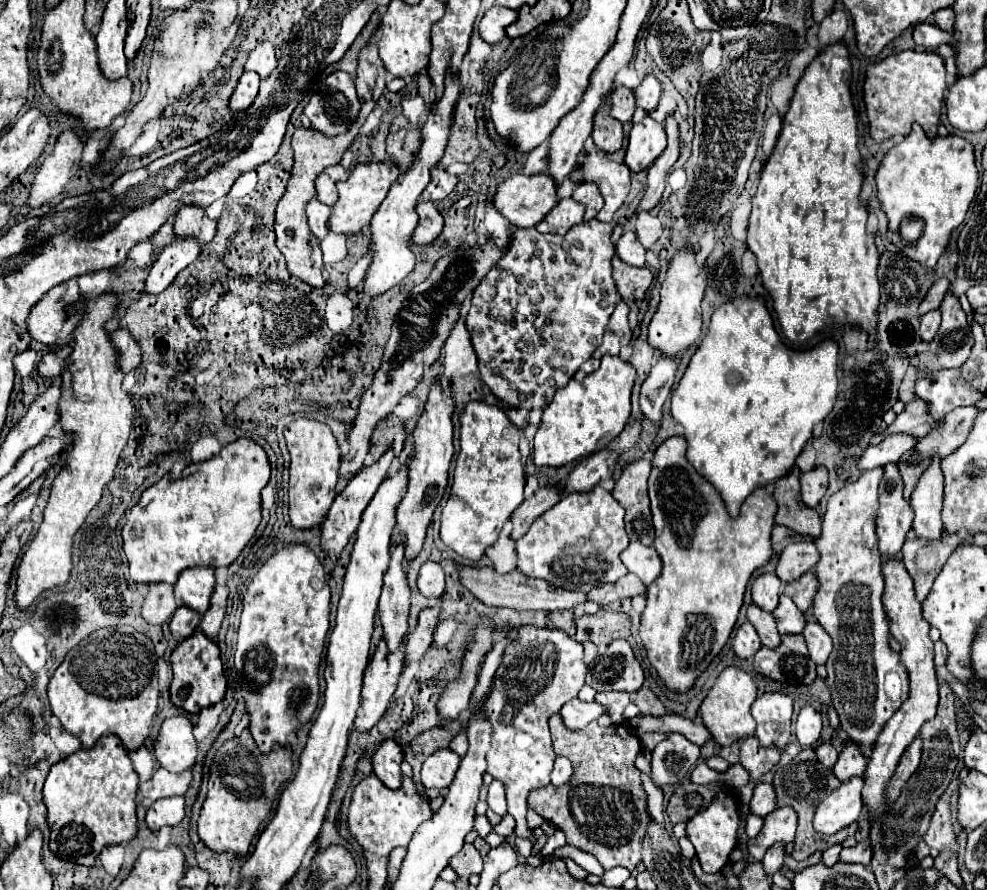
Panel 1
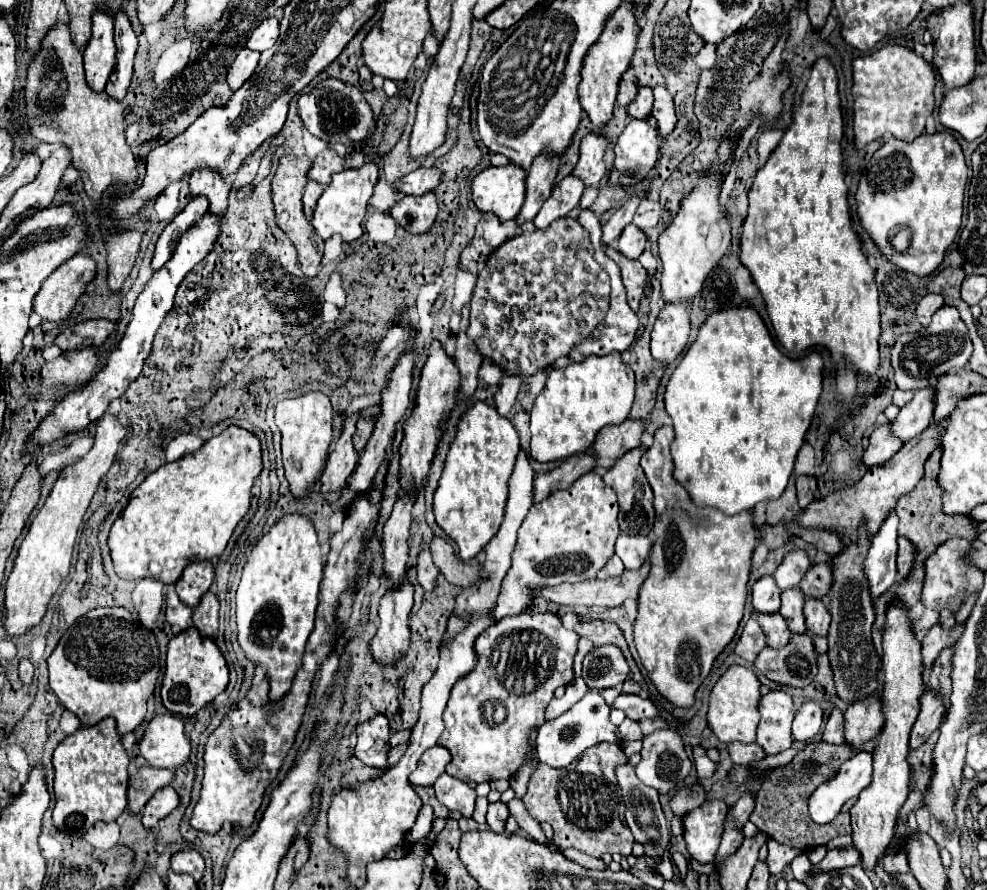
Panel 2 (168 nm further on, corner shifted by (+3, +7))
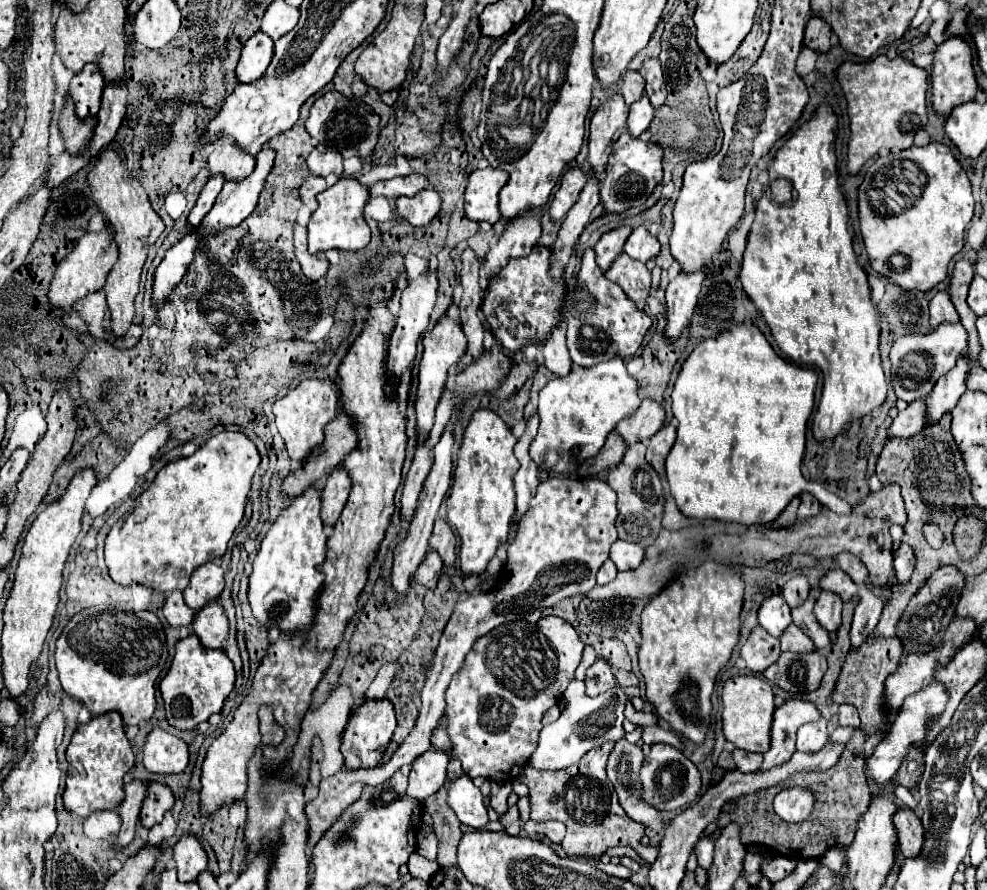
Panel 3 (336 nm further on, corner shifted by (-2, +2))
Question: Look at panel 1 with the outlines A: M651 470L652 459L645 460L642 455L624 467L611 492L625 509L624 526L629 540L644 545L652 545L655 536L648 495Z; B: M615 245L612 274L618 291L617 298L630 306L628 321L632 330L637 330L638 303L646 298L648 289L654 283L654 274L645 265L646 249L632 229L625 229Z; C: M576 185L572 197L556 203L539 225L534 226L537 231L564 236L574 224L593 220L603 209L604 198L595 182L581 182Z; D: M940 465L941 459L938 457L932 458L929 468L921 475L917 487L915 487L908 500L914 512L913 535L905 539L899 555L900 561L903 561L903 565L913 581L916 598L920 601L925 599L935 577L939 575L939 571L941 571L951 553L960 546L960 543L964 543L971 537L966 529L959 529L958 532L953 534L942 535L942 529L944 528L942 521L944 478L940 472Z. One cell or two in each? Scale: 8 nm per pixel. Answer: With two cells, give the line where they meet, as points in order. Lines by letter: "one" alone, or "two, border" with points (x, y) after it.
A: one
B: two, border (616, 255), (631, 265), (645, 266)
C: two, border (571, 197), (580, 201), (585, 206), (582, 215), (583, 220)
D: two, border (912, 535), (934, 540), (942, 537)

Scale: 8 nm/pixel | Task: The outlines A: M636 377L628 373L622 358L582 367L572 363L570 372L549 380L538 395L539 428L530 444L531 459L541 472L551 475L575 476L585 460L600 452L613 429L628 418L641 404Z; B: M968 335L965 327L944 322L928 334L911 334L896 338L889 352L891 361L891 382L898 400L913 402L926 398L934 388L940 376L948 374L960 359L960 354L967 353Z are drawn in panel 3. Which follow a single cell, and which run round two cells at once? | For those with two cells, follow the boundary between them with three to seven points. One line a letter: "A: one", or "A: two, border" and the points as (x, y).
A: one
B: one

